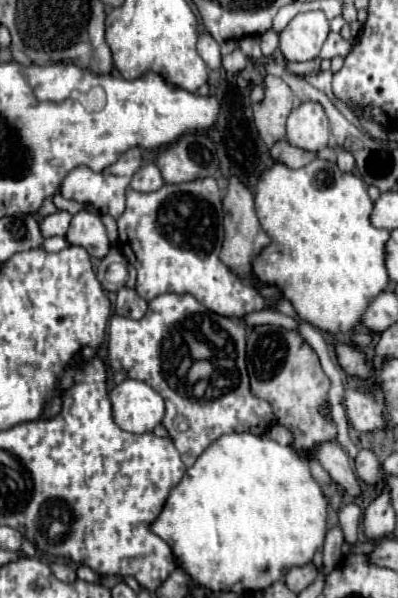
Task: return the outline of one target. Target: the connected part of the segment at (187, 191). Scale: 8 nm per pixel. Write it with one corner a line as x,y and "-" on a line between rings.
214,178
164,184
150,194
126,192
126,210
116,220
118,234
120,242
128,242
126,254
138,270
136,290
146,302
170,290
174,294
192,294
200,304
228,318
242,318
264,308
262,296
244,286
218,258
224,238
222,216
222,196

